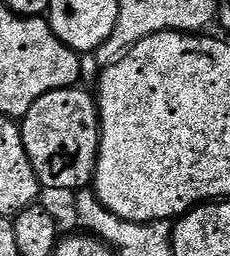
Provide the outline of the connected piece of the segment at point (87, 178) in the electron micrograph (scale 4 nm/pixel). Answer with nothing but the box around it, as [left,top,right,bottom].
[21,87,99,191]

